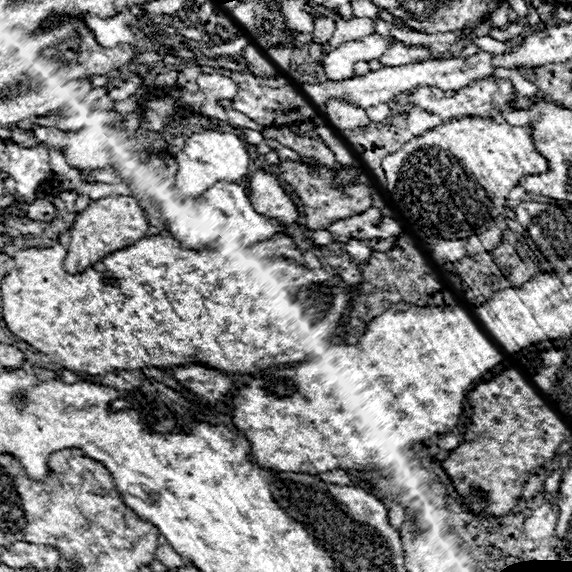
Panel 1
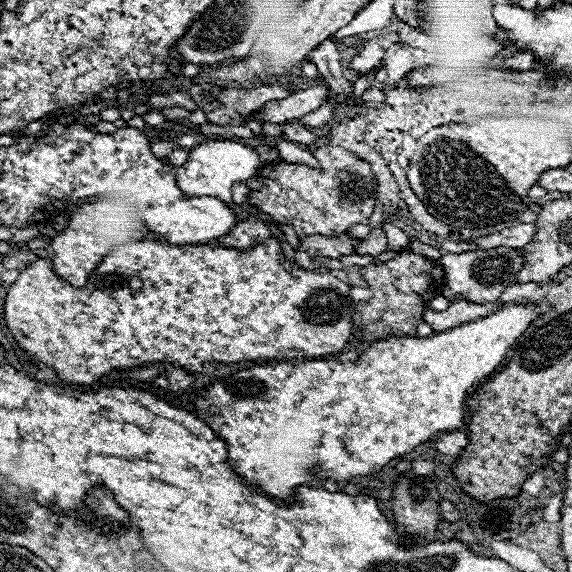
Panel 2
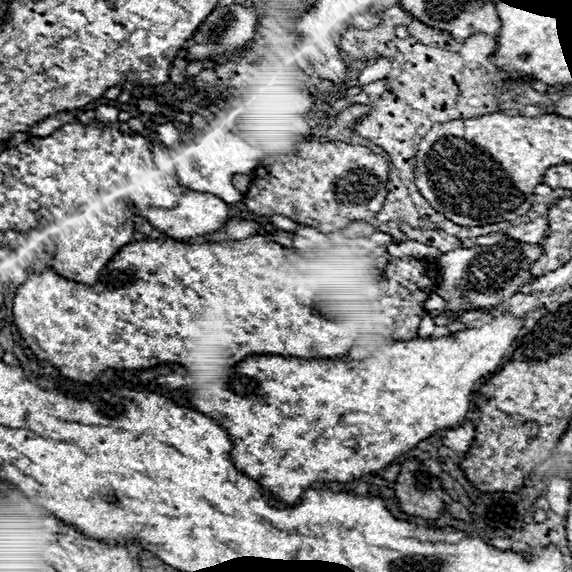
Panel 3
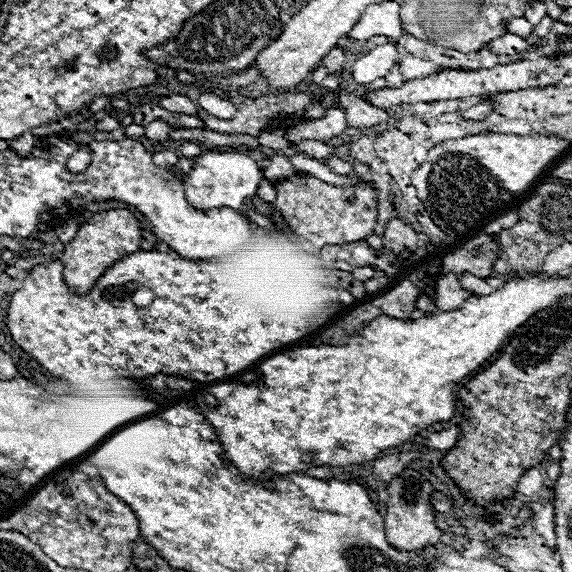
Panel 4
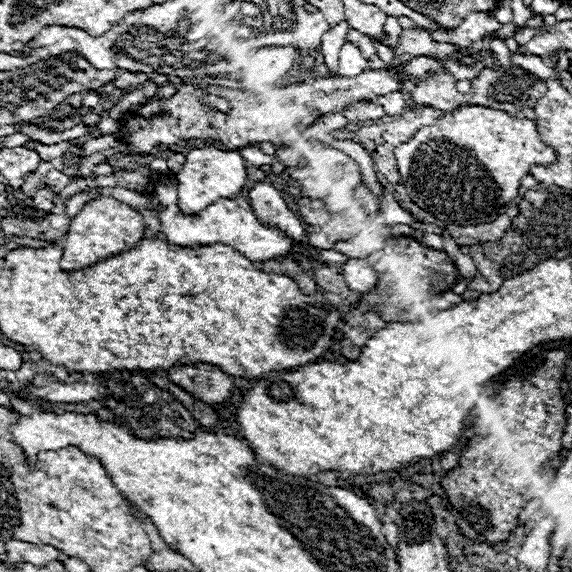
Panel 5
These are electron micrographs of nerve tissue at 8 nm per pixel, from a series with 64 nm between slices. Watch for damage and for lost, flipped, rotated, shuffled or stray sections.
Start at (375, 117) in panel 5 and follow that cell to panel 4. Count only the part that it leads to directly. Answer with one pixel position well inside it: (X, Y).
(359, 115)

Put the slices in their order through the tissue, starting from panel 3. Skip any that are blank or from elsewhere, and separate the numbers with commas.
3, 2, 4, 1, 5

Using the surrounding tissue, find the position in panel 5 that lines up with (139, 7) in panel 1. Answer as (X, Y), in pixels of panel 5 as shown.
(136, 27)

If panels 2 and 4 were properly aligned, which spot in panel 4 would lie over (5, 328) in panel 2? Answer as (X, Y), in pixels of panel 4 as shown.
(12, 338)

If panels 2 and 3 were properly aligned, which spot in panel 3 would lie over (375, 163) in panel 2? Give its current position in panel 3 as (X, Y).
(379, 160)

